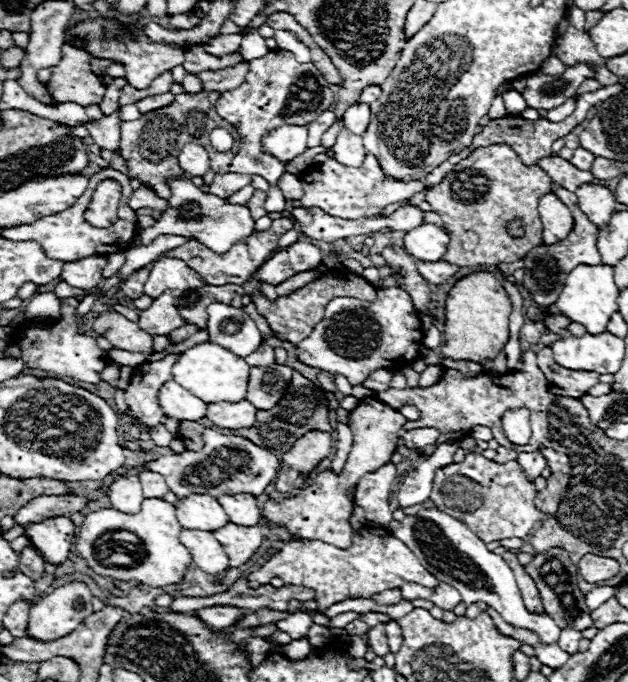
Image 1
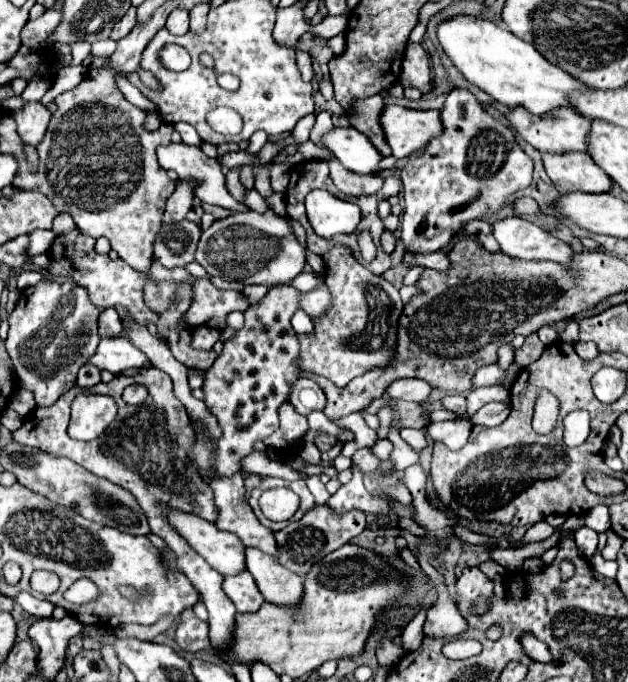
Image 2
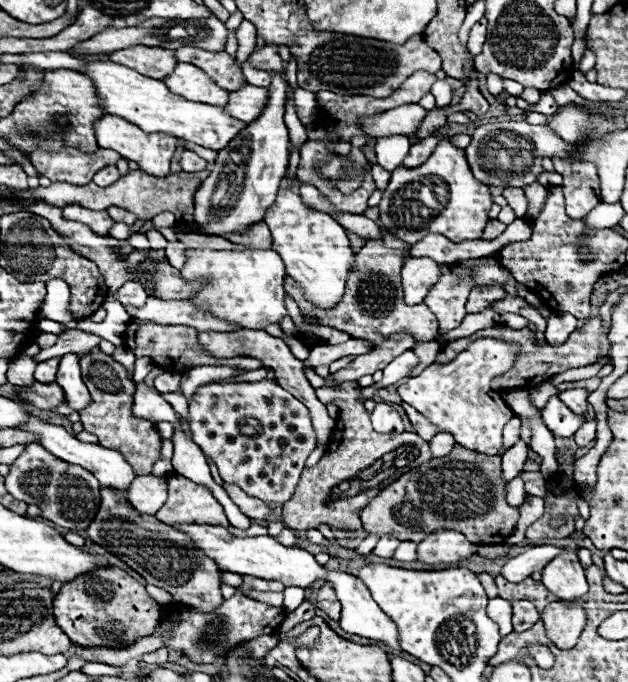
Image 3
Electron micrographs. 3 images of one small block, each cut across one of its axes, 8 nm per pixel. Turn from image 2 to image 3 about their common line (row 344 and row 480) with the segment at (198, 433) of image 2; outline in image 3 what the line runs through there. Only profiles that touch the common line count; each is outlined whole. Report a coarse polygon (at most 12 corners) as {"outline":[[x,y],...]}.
{"outline":[[276,380],[198,386],[192,440],[222,480],[292,498],[316,448]]}

